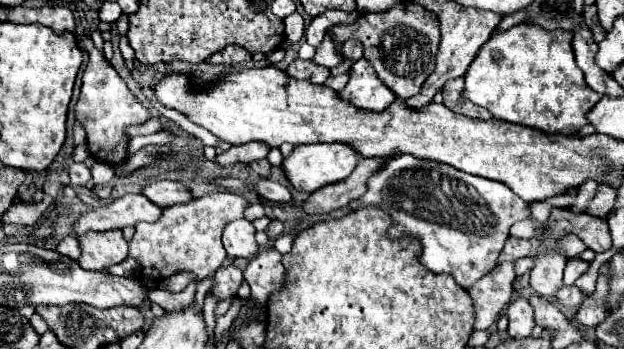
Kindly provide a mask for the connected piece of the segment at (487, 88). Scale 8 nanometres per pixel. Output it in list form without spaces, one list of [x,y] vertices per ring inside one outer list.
[[[521,23],[507,31],[495,29],[491,39],[483,45],[483,49],[477,53],[475,61],[471,63],[471,69],[467,75],[467,91],[463,93],[467,99],[471,99],[475,105],[485,107],[493,113],[495,119],[519,123],[525,127],[535,127],[545,133],[567,133],[575,135],[583,125],[587,125],[587,115],[599,101],[601,93],[595,93],[583,77],[583,71],[575,63],[573,55],[573,33],[571,31],[547,31],[541,25],[535,23]]]

